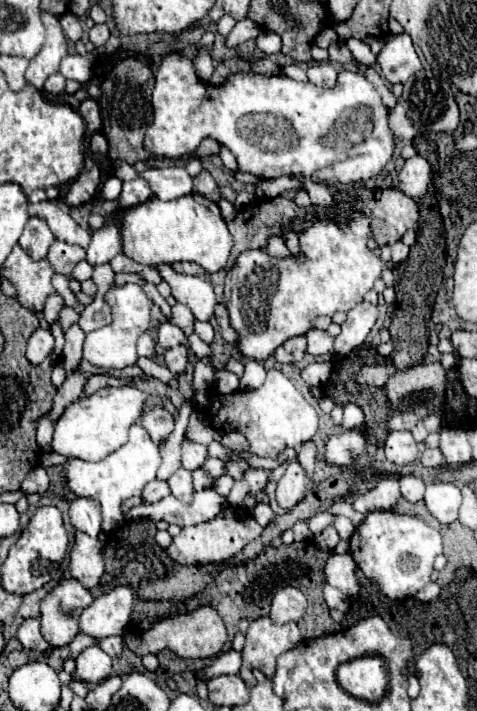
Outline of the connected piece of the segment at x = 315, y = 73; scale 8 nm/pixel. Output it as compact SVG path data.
M312 62L312 66L306 70L306 76L312 84L322 86L322 88L330 88L332 84L336 84L336 68L330 62Z

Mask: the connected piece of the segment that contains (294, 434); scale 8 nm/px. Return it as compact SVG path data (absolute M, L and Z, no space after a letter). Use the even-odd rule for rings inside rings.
M276 368L266 372L266 380L256 390L236 390L232 394L218 394L212 390L206 416L216 430L226 430L226 424L244 434L250 454L258 458L278 458L286 448L298 448L310 440L318 430L318 414L312 404L294 388L294 384Z

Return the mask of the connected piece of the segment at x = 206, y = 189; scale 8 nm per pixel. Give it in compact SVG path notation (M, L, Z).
M202 170L202 172L194 178L194 192L206 196L206 198L212 200L212 202L218 202L218 200L220 200L220 188L218 188L218 184L214 182L214 178L210 176L210 172L206 172L206 170Z

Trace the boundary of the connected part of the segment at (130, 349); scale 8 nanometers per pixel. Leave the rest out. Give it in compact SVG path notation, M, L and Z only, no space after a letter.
M112 284L104 296L106 304L112 310L112 322L100 330L88 332L84 340L84 358L98 366L98 368L126 368L136 364L136 340L148 330L150 324L150 308L152 300L144 294L142 286L138 284L124 284L116 286Z

